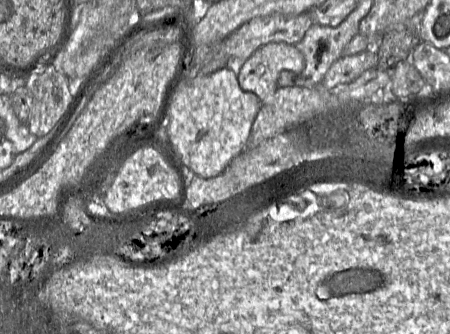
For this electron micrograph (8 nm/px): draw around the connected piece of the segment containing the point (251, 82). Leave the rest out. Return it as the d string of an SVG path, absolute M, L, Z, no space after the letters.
M268 43L242 63L237 74L238 83L262 102L272 101L280 88L280 74L283 71L301 74L304 68L303 54L296 45Z

